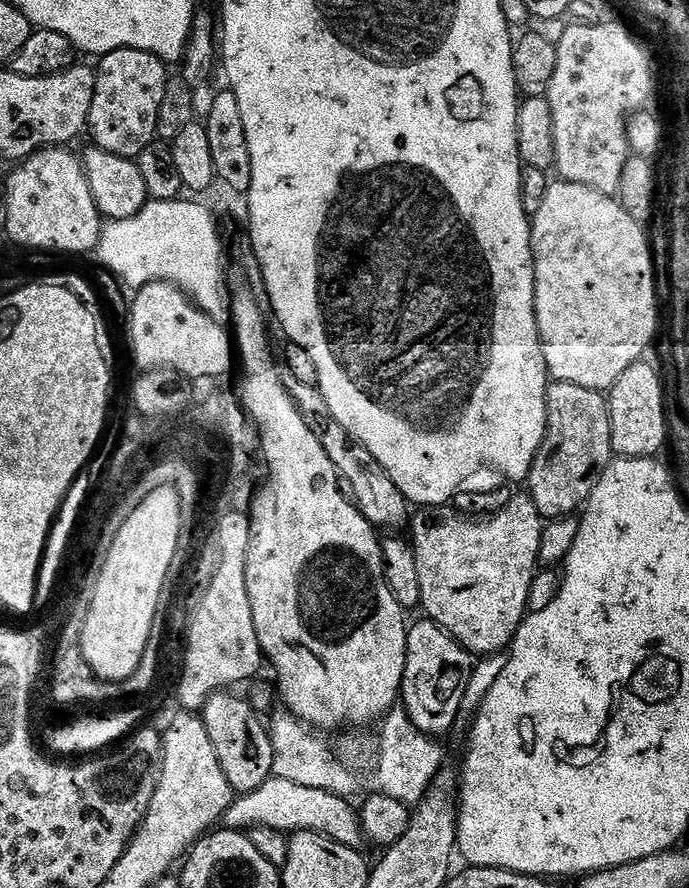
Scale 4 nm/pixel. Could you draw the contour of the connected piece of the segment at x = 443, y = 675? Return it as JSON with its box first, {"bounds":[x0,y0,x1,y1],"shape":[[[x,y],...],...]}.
{"bounds":[400,618,469,734],"shape":[[[421,618],[408,628],[408,652],[404,656],[404,676],[400,680],[402,707],[413,728],[425,734],[448,732],[456,720],[456,711],[464,700],[464,683],[468,680],[469,653],[448,629],[435,620]]]}

